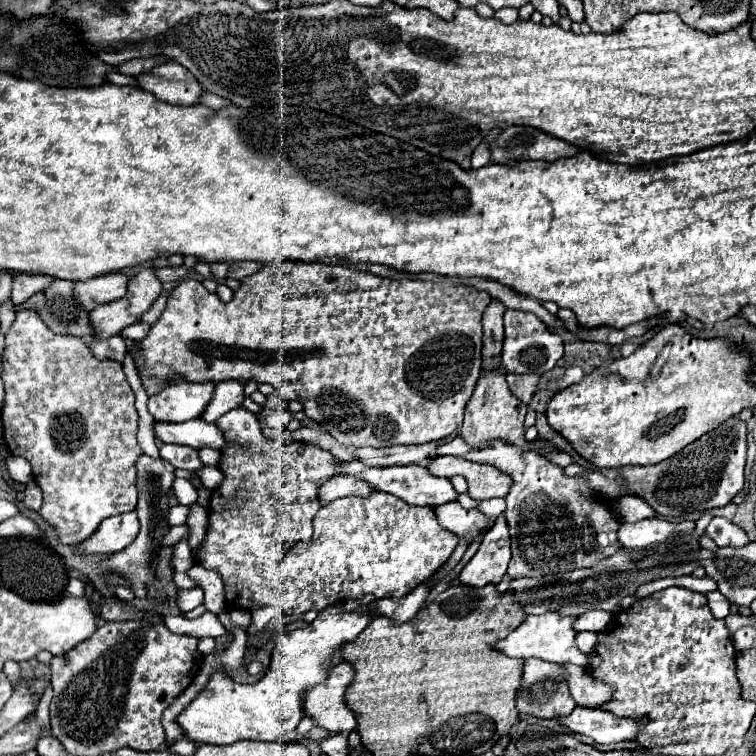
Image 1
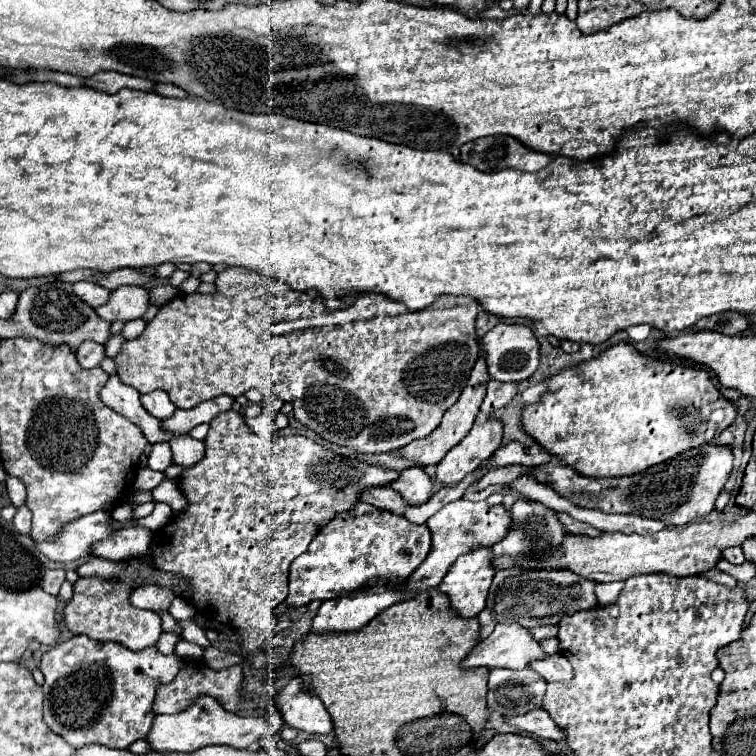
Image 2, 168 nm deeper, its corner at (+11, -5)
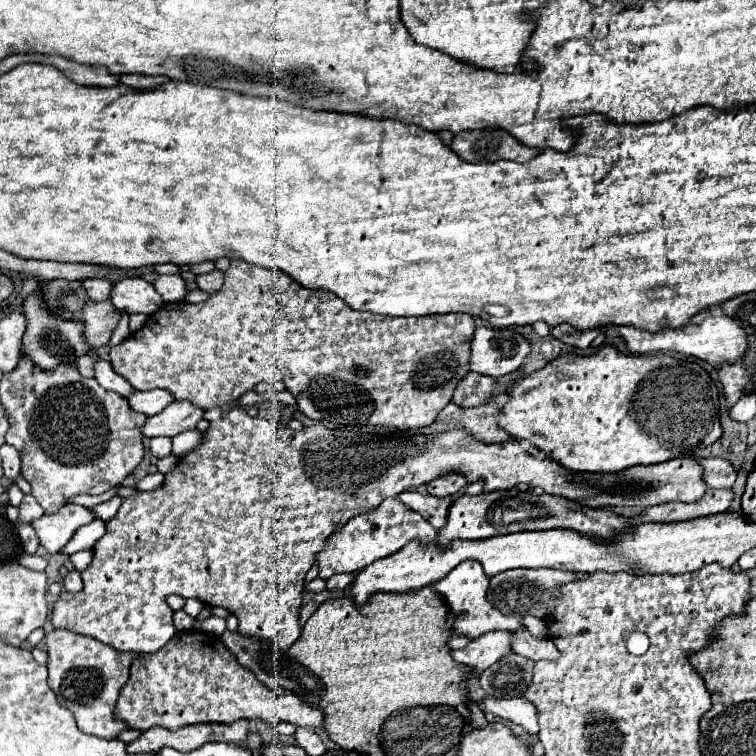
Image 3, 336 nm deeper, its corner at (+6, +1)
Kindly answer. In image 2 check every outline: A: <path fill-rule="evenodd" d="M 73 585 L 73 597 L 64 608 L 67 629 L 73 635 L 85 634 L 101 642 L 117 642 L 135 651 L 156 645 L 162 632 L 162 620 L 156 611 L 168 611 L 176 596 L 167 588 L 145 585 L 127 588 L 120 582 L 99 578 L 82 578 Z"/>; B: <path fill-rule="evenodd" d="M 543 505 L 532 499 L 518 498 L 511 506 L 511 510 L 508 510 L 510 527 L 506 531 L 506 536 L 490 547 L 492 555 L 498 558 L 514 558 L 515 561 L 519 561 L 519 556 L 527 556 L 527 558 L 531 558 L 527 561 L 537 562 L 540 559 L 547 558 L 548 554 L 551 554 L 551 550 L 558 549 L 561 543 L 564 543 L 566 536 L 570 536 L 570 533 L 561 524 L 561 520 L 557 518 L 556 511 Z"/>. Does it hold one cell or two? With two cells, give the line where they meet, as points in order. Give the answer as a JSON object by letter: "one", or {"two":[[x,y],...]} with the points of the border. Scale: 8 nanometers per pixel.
{"A":{"two":[[132,589],[128,599],[133,605],[155,611]]},"B":"one"}

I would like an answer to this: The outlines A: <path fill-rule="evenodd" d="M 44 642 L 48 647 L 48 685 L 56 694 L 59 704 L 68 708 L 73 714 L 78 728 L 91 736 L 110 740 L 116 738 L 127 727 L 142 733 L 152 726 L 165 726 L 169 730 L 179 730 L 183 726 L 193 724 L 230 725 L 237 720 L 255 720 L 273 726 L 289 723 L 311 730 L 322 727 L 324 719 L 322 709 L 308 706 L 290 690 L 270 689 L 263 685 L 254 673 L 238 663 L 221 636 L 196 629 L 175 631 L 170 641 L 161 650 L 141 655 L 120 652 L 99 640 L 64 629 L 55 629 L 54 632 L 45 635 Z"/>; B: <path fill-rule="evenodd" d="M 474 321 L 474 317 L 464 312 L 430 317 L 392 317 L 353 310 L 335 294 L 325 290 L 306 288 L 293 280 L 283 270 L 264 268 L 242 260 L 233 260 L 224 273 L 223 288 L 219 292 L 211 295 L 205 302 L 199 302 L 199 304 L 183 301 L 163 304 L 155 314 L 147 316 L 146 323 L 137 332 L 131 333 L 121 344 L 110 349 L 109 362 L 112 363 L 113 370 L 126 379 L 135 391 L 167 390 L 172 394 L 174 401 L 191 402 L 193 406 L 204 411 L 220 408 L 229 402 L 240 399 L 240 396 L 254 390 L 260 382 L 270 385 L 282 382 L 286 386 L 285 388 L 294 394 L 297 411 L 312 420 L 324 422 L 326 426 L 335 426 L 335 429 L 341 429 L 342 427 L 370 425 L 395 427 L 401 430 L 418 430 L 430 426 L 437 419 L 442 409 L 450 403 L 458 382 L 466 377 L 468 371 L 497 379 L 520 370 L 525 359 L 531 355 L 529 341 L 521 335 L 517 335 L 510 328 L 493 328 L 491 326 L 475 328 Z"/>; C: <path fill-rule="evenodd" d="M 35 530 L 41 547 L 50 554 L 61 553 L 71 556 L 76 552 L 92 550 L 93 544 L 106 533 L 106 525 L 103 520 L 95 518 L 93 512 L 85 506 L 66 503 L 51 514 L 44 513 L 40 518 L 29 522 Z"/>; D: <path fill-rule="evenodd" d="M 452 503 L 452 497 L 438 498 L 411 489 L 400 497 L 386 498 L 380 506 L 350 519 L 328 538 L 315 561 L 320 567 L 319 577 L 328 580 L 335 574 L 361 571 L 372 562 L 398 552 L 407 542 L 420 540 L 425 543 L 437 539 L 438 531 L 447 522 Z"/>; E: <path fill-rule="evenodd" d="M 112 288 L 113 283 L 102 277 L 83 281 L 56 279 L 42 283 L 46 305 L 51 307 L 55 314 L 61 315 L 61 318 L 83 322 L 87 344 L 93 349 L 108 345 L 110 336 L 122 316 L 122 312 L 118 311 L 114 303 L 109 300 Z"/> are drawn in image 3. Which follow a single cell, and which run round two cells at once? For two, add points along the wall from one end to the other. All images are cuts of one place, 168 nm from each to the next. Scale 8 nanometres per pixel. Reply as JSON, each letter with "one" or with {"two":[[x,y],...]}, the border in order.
{"A":{"two":[[137,656],[131,661],[127,680],[119,690],[112,710],[113,714],[126,727]]},"B":{"two":[[475,328],[470,335],[469,342],[468,366],[470,370]]},"C":{"two":[[95,518],[82,525],[59,549],[60,552]]},"D":{"two":[[400,497],[400,500],[405,505],[417,511],[437,531]]},"E":{"two":[[82,281],[82,287],[93,301],[108,299]]}}

